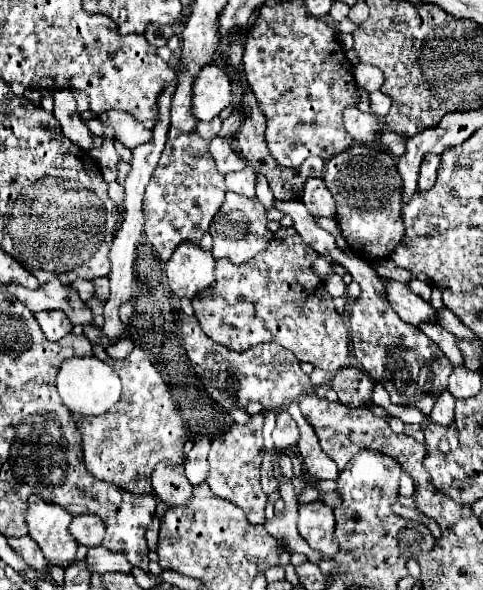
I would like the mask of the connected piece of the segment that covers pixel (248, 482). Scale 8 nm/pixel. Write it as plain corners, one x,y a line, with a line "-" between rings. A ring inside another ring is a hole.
255,414
247,424
233,424
225,434
215,436
209,450
211,468
205,480
215,496
237,504
247,514
247,520
251,524
265,522
265,504
267,504
267,496
263,494
259,484
259,466
263,456
261,428
263,428
263,414

